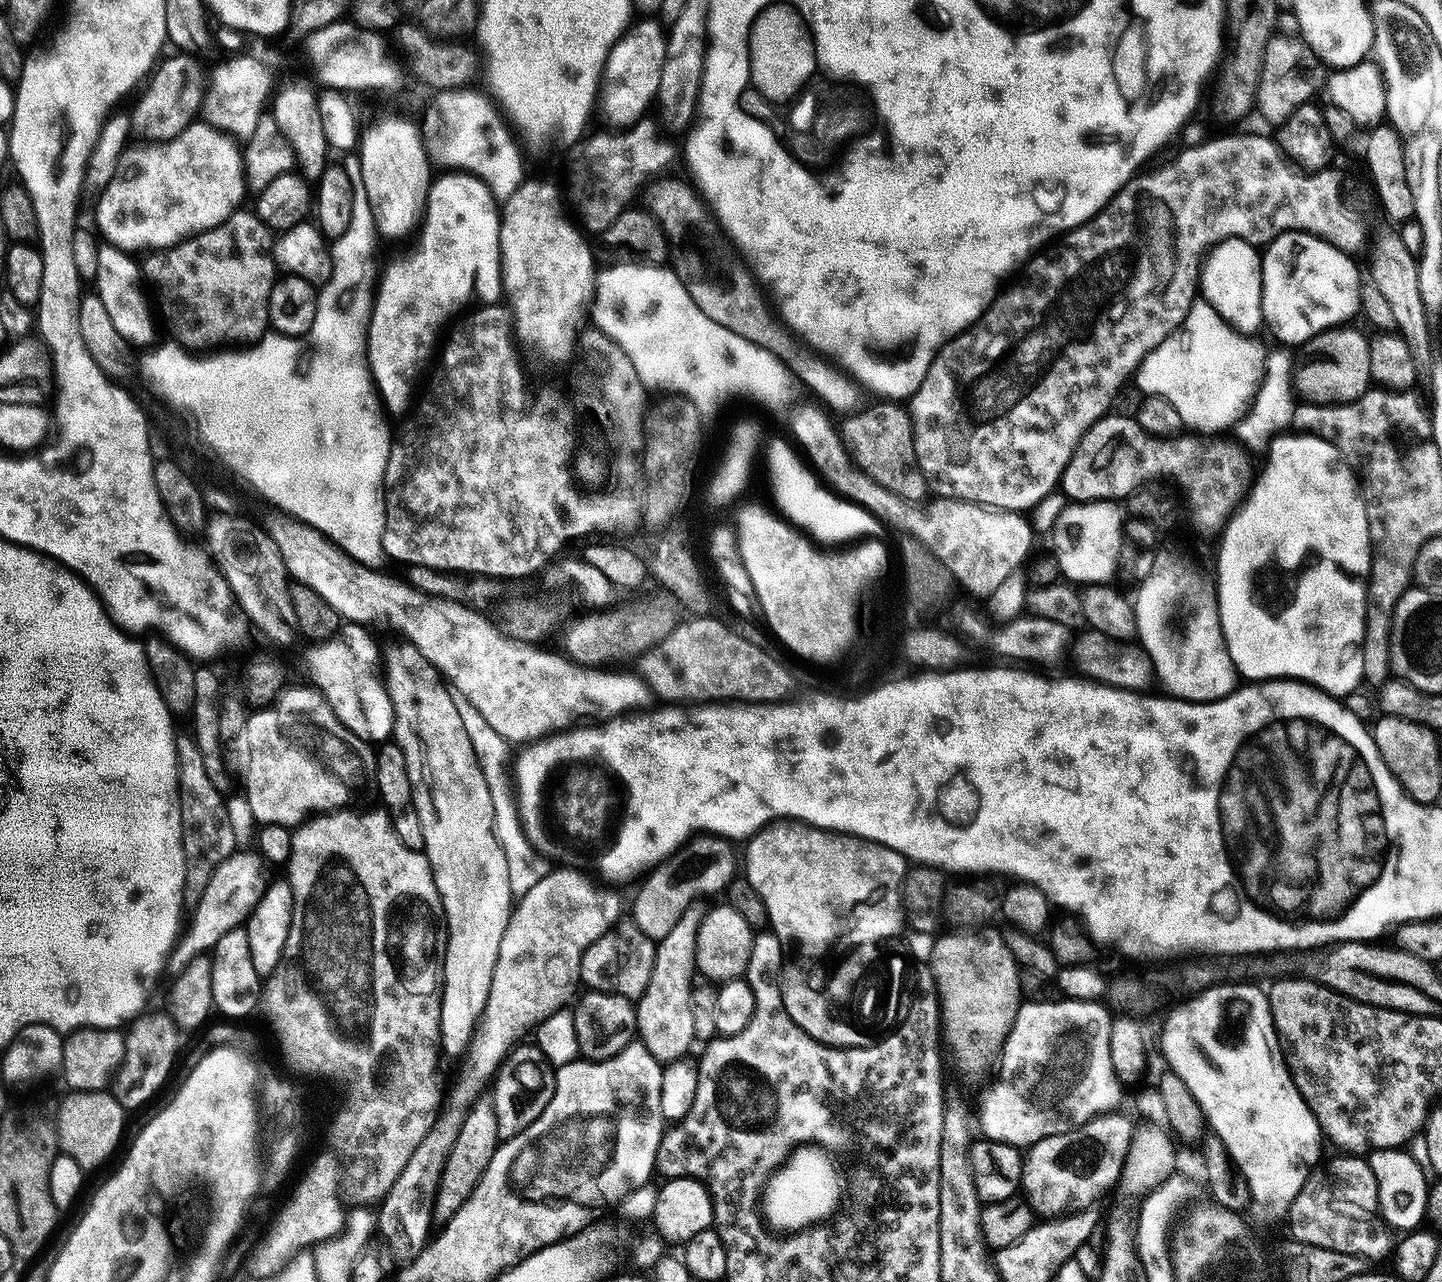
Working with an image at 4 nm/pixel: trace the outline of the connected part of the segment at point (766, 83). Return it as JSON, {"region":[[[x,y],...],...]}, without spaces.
{"region":[[[759,16],[748,35],[749,83],[768,103],[785,105],[793,101],[817,71],[816,46],[807,21],[798,16]]]}

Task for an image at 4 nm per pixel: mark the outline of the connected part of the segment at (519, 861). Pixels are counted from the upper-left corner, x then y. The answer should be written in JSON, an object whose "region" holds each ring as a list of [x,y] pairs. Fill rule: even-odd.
{"region":[[[454,690],[451,691],[451,697],[454,701],[454,707],[456,707],[457,713],[461,716],[462,726],[465,727],[466,734],[469,735],[470,744],[474,749],[474,754],[479,760],[479,765],[482,766],[482,774],[486,779],[486,786],[490,789],[490,798],[494,805],[494,834],[496,840],[498,840],[500,846],[502,846],[504,855],[508,862],[511,894],[515,899],[520,899],[525,896],[526,892],[529,891],[535,883],[540,882],[542,878],[546,876],[550,870],[550,862],[547,857],[543,857],[539,852],[537,852],[536,848],[533,847],[526,838],[525,832],[521,826],[520,814],[516,808],[512,778],[509,774],[510,764],[508,768],[508,749],[510,749],[510,744],[507,740],[501,738],[501,735],[498,734],[498,732],[494,730],[488,722],[486,722],[485,715],[479,713],[478,708],[475,707],[468,698],[466,698],[466,694]]]}

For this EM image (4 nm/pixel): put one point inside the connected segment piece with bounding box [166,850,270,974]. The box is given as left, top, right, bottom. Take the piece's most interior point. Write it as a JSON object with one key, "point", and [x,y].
{"point":[237,885]}

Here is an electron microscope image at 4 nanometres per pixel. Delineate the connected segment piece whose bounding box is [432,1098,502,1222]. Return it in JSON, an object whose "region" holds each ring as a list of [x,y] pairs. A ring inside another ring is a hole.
{"region":[[[481,1098],[472,1105],[462,1124],[462,1130],[458,1132],[458,1138],[454,1140],[454,1146],[446,1158],[446,1166],[442,1170],[442,1178],[436,1195],[436,1205],[432,1211],[437,1221],[447,1222],[458,1214],[458,1210],[470,1198],[474,1186],[482,1178],[486,1166],[490,1166],[490,1158],[494,1158],[496,1147],[500,1145],[502,1138],[498,1134],[498,1118],[494,1114],[494,1106],[491,1099]]]}

